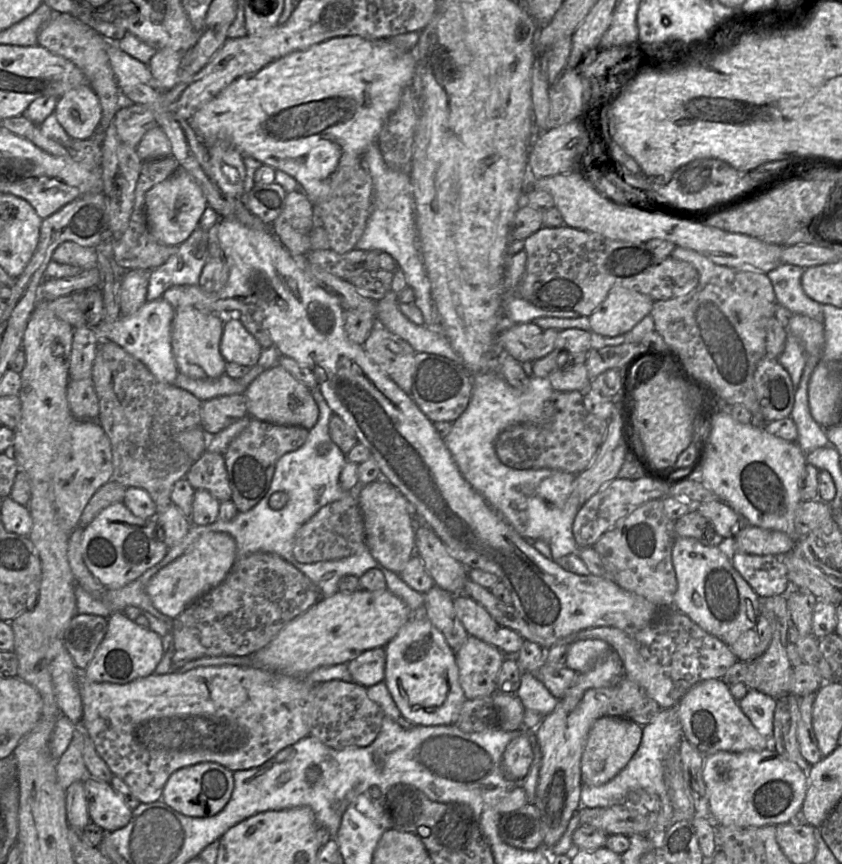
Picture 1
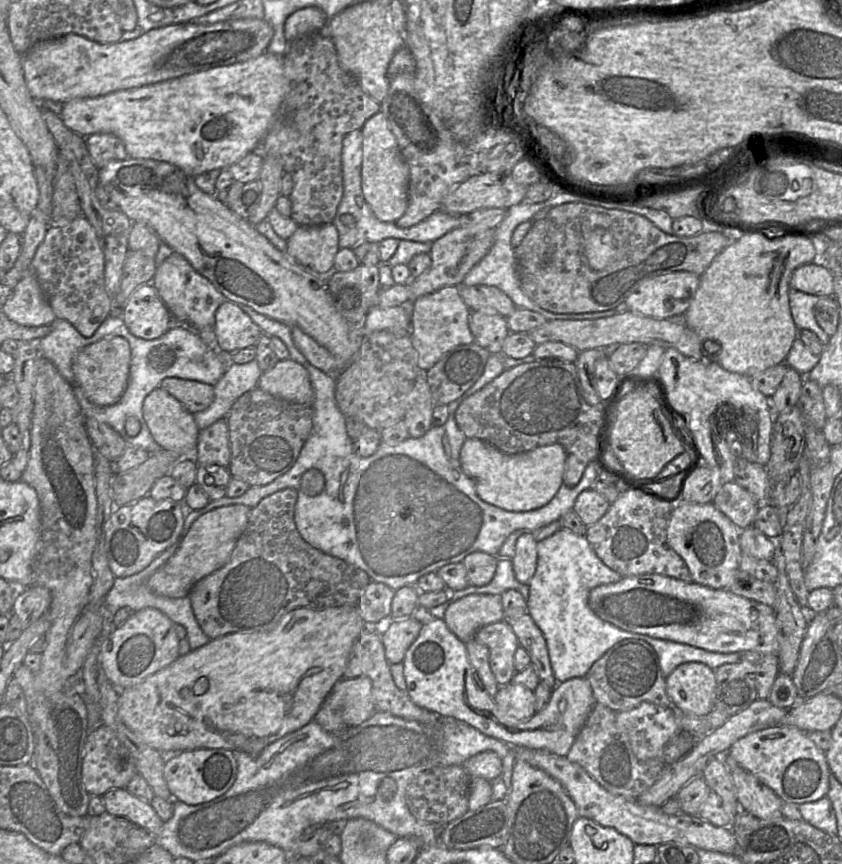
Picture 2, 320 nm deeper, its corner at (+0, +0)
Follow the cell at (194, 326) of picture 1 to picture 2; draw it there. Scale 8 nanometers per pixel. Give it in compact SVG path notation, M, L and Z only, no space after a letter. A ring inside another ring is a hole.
M173 252L157 266L152 284L170 311L174 324L179 324L191 333L200 335L204 340L205 336L208 336L206 343L215 345L213 331L215 313L225 297L207 278L198 273L183 255Z

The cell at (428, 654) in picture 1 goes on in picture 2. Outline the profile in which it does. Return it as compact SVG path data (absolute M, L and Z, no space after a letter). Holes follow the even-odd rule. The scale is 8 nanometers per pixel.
M432 619L423 624L402 663L407 693L416 705L440 717L465 722L513 748L546 750L558 756L566 756L596 703L586 677L572 678L557 683L547 707L536 712L532 718L519 721L502 713L476 678L469 662L466 643L449 630L443 619Z

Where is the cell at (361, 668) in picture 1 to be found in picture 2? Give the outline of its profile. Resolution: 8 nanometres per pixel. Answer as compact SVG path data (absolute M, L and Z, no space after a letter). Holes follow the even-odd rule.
M397 619L382 635L385 656L390 664L401 663L407 650L419 636L423 623L414 619Z

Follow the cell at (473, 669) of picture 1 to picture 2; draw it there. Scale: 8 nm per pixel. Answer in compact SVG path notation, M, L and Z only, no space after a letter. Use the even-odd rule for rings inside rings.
M501 621L484 626L473 639L488 648L490 668L499 686L510 684L516 673L514 655L520 646L510 625Z

